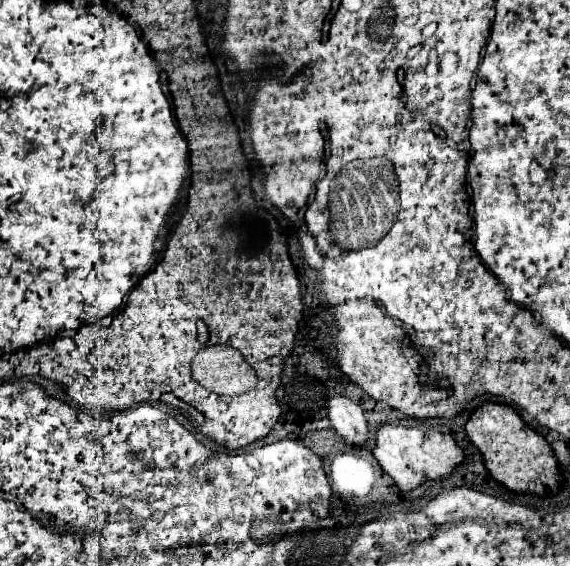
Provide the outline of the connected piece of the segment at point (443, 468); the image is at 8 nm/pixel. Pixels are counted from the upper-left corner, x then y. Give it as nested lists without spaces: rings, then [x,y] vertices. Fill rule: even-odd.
[[[382,425],[376,435],[376,447],[372,453],[380,461],[380,467],[394,479],[396,487],[404,493],[416,489],[426,481],[452,475],[464,463],[464,451],[452,439],[452,435],[434,429],[424,431],[402,425]]]

